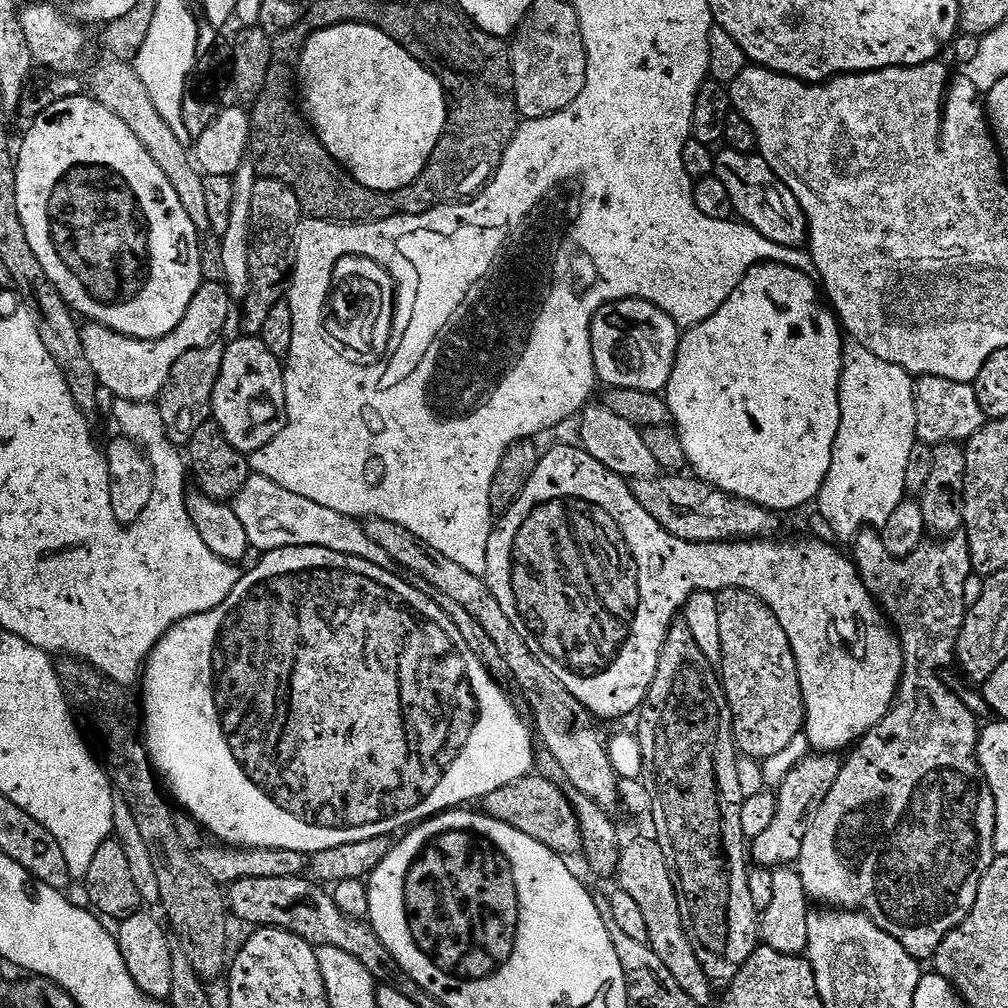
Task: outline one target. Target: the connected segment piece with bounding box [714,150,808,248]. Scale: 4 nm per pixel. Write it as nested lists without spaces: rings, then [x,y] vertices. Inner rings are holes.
[[[717,151],[716,171],[714,175],[726,186],[730,194],[732,211],[743,223],[749,224],[762,238],[770,242],[778,242],[778,246],[801,247],[808,239],[808,219],[804,217],[802,206],[798,206],[798,198],[778,179],[774,170],[764,157],[759,154]]]

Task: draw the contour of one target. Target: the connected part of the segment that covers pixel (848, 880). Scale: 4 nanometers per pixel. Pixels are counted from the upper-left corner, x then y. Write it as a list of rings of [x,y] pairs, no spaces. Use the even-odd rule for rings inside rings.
[[[865,528],[856,535],[854,541],[856,556],[854,563],[866,590],[877,605],[882,609],[885,617],[890,621],[899,641],[900,648],[904,652],[904,672],[900,676],[900,686],[896,689],[896,698],[892,701],[892,708],[869,732],[861,736],[858,743],[847,753],[846,759],[841,763],[838,782],[826,794],[826,802],[822,802],[822,810],[818,810],[818,818],[814,818],[814,826],[810,826],[810,834],[806,834],[806,842],[802,842],[802,854],[798,861],[798,871],[802,878],[802,886],[806,886],[809,901],[816,900],[820,906],[831,906],[836,910],[849,912],[863,912],[871,918],[886,934],[898,938],[902,946],[915,960],[921,962],[931,961],[935,957],[938,946],[946,938],[950,930],[954,930],[972,912],[974,902],[978,898],[978,886],[990,870],[992,861],[998,853],[994,846],[994,826],[996,825],[996,811],[994,810],[994,794],[990,786],[981,777],[980,763],[976,757],[976,747],[980,741],[981,725],[976,724],[976,716],[968,709],[968,704],[940,677],[943,668],[953,667],[956,664],[956,647],[960,631],[964,625],[964,613],[966,605],[966,578],[974,575],[970,562],[970,546],[968,538],[963,534],[946,536],[935,542],[921,544],[914,554],[910,554],[904,560],[897,560],[886,550],[883,535],[877,529]]]

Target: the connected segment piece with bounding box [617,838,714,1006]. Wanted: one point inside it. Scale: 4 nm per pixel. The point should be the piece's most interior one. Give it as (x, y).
(643, 874)

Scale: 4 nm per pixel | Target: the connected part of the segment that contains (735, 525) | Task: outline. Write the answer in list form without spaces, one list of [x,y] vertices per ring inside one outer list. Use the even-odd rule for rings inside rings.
[[[661,474],[631,481],[632,493],[642,502],[642,510],[670,534],[688,541],[689,545],[727,544],[729,540],[762,540],[777,535],[781,520],[777,513],[705,484],[695,475],[680,475],[684,474]]]

